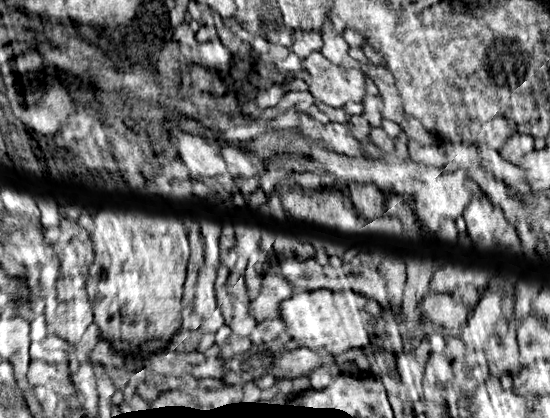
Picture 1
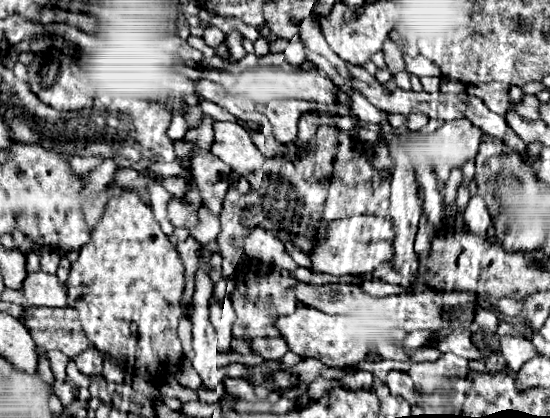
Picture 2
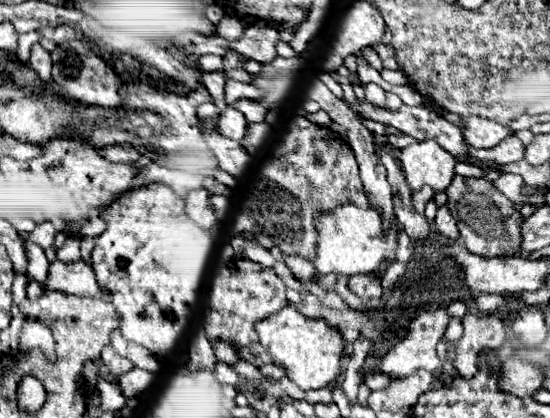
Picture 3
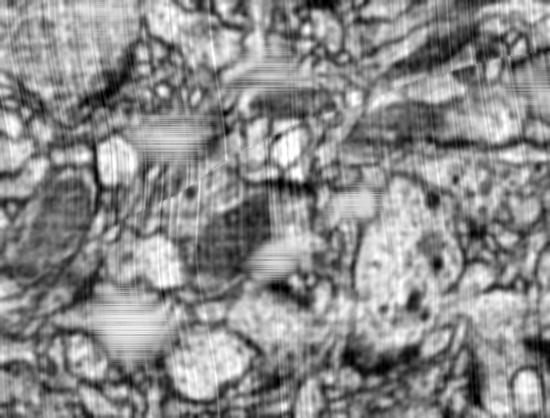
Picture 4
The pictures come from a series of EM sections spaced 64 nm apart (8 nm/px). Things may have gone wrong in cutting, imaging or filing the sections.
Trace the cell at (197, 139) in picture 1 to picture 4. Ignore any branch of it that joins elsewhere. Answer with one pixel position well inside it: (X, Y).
(288, 146)

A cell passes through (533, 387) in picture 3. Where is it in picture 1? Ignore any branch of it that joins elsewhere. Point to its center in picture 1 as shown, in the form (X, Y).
(542, 378)

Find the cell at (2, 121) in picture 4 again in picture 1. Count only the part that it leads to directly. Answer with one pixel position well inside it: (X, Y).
(542, 169)

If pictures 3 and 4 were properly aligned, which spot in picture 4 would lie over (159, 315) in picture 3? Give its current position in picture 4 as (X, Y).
(407, 318)

